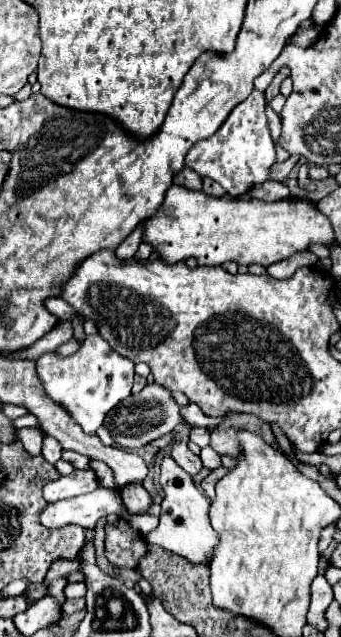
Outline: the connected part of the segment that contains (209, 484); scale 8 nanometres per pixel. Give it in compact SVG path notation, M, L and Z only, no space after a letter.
M219 467L219 469L211 471L211 475L203 481L203 491L205 491L205 495L207 495L211 501L215 499L215 483L217 483L225 473L227 473L227 469L225 469L225 467Z

